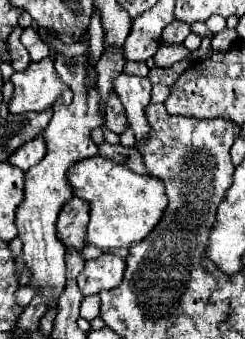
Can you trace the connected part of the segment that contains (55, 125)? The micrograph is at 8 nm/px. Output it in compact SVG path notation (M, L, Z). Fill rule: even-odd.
M86 55L80 57L56 57L56 71L60 79L70 85L74 91L74 99L70 105L62 105L60 101L54 103L54 115L50 119L50 125L44 129L44 141L46 141L46 155L44 159L30 167L26 171L26 197L22 205L18 207L18 237L22 239L22 259L28 269L30 287L36 289L36 293L42 293L46 299L58 299L66 285L66 265L64 265L64 253L66 245L58 239L56 233L56 221L62 205L74 195L72 187L68 185L68 169L76 165L82 159L94 157L98 153L96 143L90 139L90 131L94 127L100 127L104 123L104 117L98 111L98 89L86 89L86 75L92 75L92 81L96 81L96 71L86 69Z

